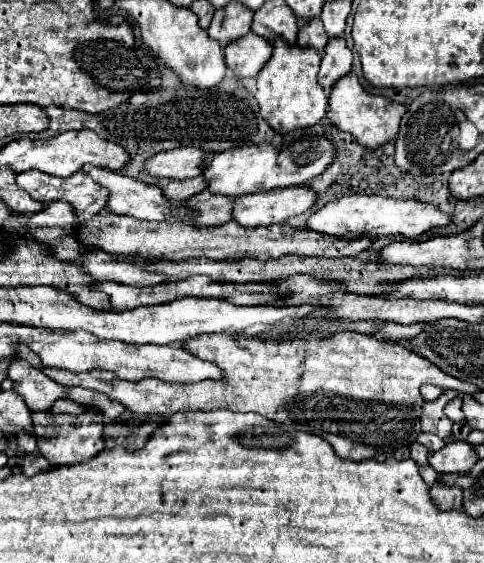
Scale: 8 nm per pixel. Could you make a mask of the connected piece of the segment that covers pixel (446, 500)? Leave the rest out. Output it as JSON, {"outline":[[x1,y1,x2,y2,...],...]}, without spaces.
{"outline":[[439,482,431,486,431,500,439,510,461,510,463,508,463,492,459,488,449,488]]}

